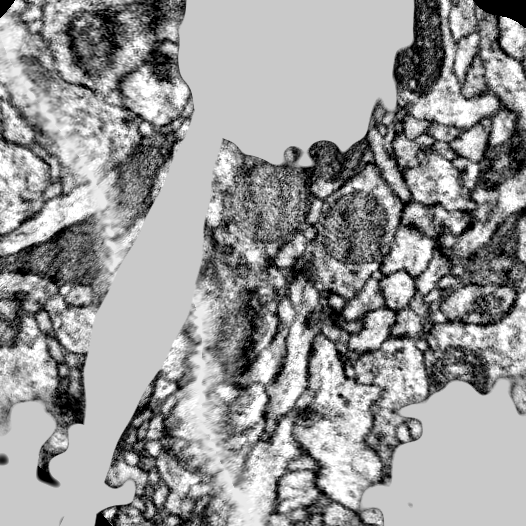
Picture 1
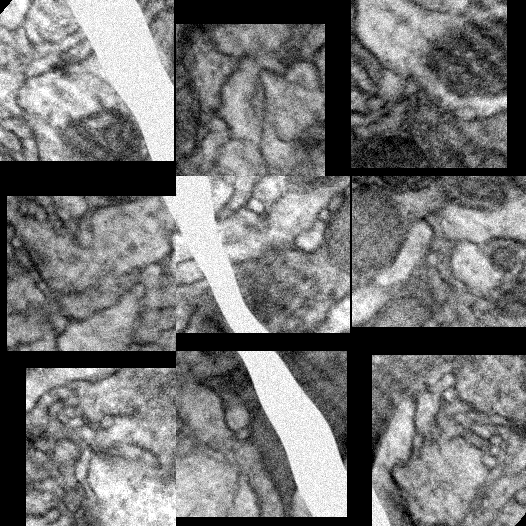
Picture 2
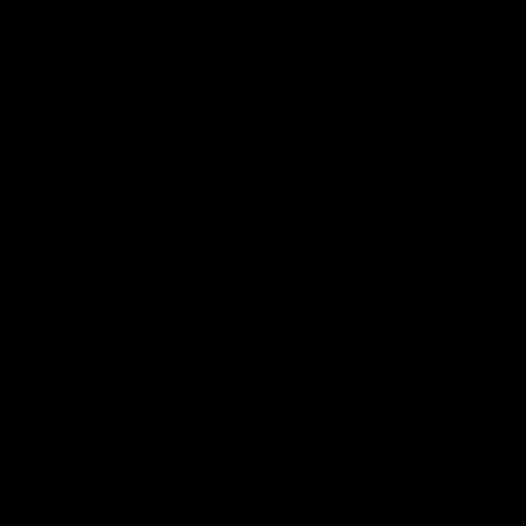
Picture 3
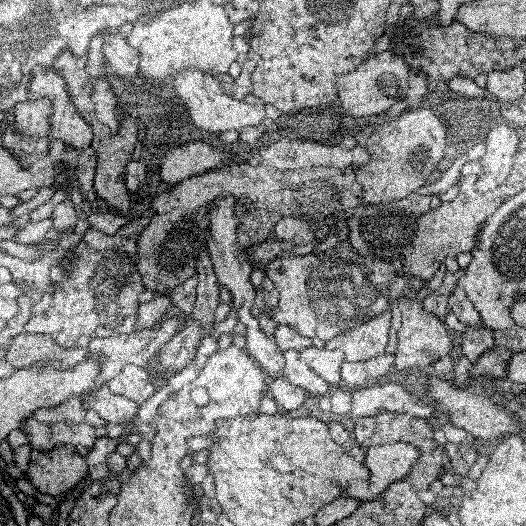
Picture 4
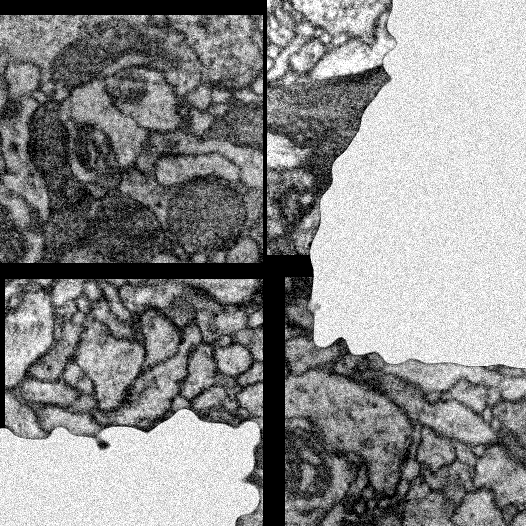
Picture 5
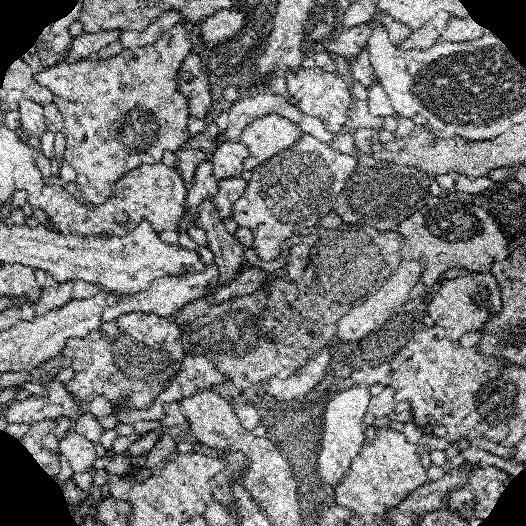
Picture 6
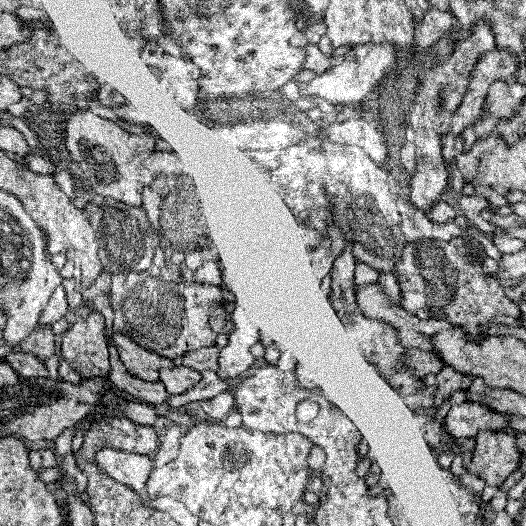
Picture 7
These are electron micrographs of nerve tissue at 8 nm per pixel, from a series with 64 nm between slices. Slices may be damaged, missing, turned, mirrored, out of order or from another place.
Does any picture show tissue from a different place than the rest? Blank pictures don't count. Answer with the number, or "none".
none

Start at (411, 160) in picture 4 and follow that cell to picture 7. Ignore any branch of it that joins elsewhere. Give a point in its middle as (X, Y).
(113, 162)

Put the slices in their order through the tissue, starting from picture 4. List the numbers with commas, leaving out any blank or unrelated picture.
4, 7, 6, 1, 2, 5

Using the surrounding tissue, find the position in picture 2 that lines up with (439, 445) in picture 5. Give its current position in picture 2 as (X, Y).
(20, 297)

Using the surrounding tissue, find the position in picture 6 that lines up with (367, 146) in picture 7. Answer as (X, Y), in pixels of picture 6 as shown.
(282, 384)

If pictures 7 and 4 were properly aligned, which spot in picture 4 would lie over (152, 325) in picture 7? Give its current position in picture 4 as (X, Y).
(342, 304)

